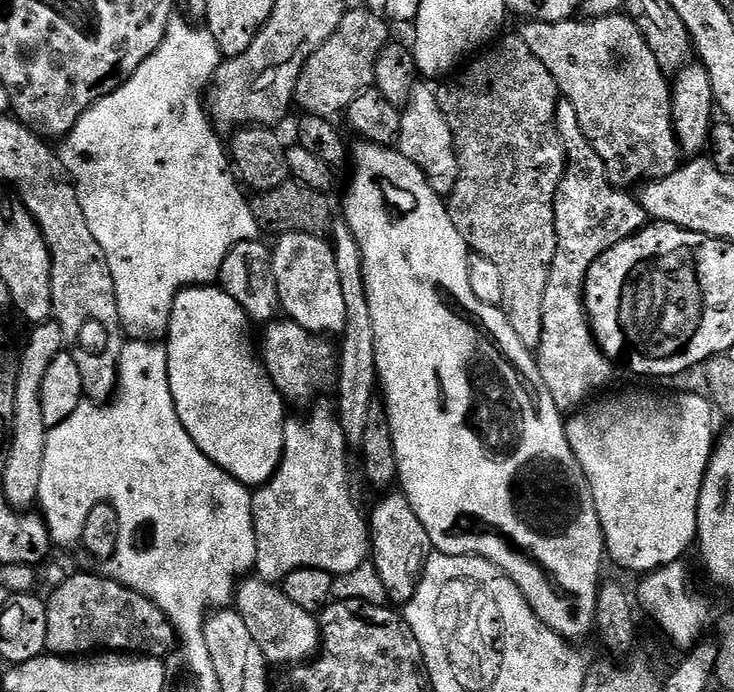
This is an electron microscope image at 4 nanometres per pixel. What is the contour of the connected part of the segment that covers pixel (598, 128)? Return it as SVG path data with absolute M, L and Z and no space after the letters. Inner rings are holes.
M617 14L606 17L569 18L559 20L557 24L528 22L525 25L524 32L522 31L522 38L526 42L526 46L530 46L530 54L534 54L534 58L538 58L538 62L542 62L542 66L546 66L546 70L550 70L550 74L556 83L557 93L563 99L568 100L570 106L574 106L574 110L578 113L578 123L582 126L582 134L586 134L590 146L594 146L598 158L602 158L602 162L606 166L608 181L621 190L628 190L631 189L631 184L638 183L637 185L639 185L641 182L661 180L670 174L674 174L674 170L680 167L682 163L682 153L672 125L672 89L670 80L669 77L664 75L662 66L658 66L658 58L654 58L654 50L650 50L646 38L638 30L636 23L627 14ZM627 64L632 64L632 76L628 76Z

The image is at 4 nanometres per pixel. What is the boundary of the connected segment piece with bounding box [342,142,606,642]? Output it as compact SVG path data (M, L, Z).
M367 142L357 145L357 148L356 145L354 148L356 173L352 176L348 197L344 200L342 219L350 226L364 259L366 298L370 298L370 314L374 317L378 388L382 393L384 406L388 409L390 430L394 434L399 485L408 497L410 506L414 506L418 522L426 526L426 534L436 552L447 556L481 556L484 560L498 565L515 582L518 590L522 590L534 614L538 614L538 618L542 618L542 622L546 622L550 630L554 630L569 642L576 642L579 636L591 633L596 622L596 592L602 583L600 567L603 566L604 560L606 564L606 549L604 531L600 525L598 510L594 506L588 479L574 450L570 450L565 417L558 410L558 406L554 406L554 398L550 398L546 382L542 382L535 355L529 348L522 346L518 334L514 334L513 328L510 327L503 307L482 302L482 298L474 298L468 269L468 243L462 234L458 234L458 226L454 226L450 218L447 203L428 184L428 177L395 147Z

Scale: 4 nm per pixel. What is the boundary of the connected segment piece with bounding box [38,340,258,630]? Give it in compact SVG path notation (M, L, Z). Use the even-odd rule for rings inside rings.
M128 340L125 343L120 355L118 391L114 399L107 402L85 400L66 421L47 431L38 494L39 509L42 508L48 532L57 547L78 544L84 537L91 510L100 504L109 503L118 514L119 525L126 526L126 518L134 510L136 500L144 500L142 520L150 520L143 531L145 539L148 538L148 547L140 546L136 553L126 548L112 555L112 579L150 598L168 615L168 621L176 626L176 630L184 630L184 624L190 622L192 606L198 600L202 606L212 600L213 610L214 602L221 606L231 605L234 581L256 567L258 542L252 492L213 460L206 458L206 454L198 450L194 438L186 434L186 426L182 426L182 418L178 418L174 406L174 394L170 394L168 349L163 343L150 340ZM123 471L130 474L130 496L122 496L122 492L120 496L110 496L110 492L114 492L110 486L120 486L110 482L110 472Z

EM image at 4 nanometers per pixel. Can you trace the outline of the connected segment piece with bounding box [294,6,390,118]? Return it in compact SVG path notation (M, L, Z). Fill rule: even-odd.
M357 7L345 11L338 30L324 45L305 62L302 74L296 83L295 107L301 113L310 116L335 117L335 112L343 113L354 102L358 94L376 83L374 66L378 54L389 43L390 24L383 15L369 11L366 7Z

